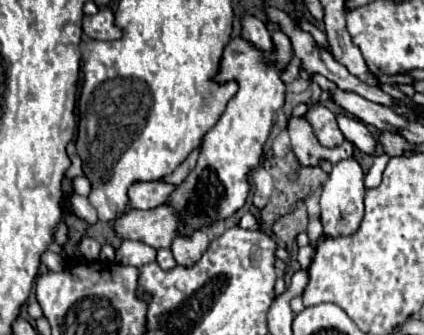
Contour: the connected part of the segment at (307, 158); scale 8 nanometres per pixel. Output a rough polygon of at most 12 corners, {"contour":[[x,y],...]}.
{"contour":[[304,118],[288,124],[290,148],[302,166],[320,166],[322,160],[350,158],[348,140],[336,150],[324,150],[312,138]]}

